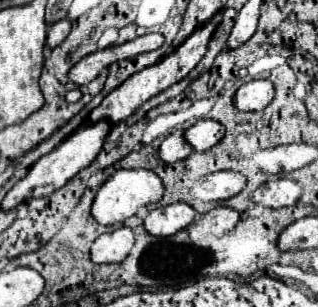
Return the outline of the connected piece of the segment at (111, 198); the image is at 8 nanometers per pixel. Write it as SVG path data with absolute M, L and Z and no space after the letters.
M116 170L112 174L112 178L98 190L94 204L92 204L92 216L98 224L118 226L124 220L128 220L130 216L134 216L138 208L160 202L162 196L164 196L164 184L154 172L150 172L150 170Z

